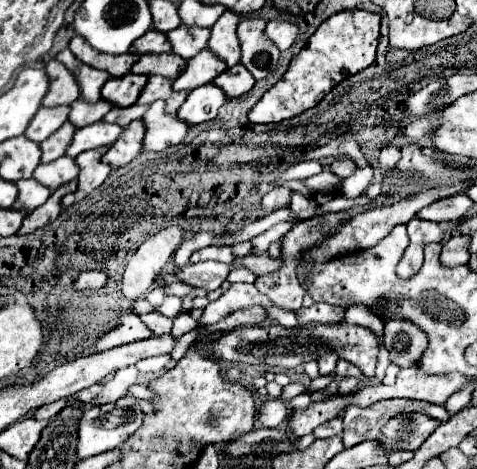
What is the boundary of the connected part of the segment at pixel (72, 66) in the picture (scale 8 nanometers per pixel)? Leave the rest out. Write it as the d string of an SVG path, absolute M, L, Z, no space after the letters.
M69 49L57 53L55 57L59 63L63 63L77 79L77 85L81 89L81 99L85 103L97 103L101 99L101 87L109 79L107 73L101 73L93 67L87 67L85 63L77 61Z

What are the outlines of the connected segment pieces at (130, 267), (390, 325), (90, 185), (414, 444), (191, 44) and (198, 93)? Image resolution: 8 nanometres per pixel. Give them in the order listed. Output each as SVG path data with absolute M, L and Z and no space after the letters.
M169 225L167 229L161 229L151 239L147 239L135 251L135 255L125 267L121 279L123 295L131 301L143 299L155 287L161 269L177 251L177 247L183 243L183 239L185 239L185 229L179 225Z
M391 319L385 323L383 345L387 347L391 361L399 367L417 365L427 349L427 335L409 319Z
M105 147L105 149L85 151L85 153L81 153L81 155L75 157L75 163L77 163L77 167L79 167L77 191L75 191L75 193L69 193L69 195L61 201L63 207L71 207L73 203L81 201L83 197L87 197L95 187L99 187L99 185L107 179L111 167L101 161L101 157L105 155L105 151L107 151L107 147Z
M397 415L381 429L381 437L377 441L389 449L415 451L439 425L441 421L427 415Z
M179 25L177 29L173 29L173 33L167 33L167 39L175 55L183 59L191 59L207 47L209 33L211 29L187 29L185 25Z
M203 85L187 95L185 103L179 107L177 117L187 125L199 125L217 117L217 109L225 103L225 95L215 85Z

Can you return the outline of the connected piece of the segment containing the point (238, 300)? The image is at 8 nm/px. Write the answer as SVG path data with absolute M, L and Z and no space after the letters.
M233 283L231 289L227 293L223 293L217 301L211 301L199 323L201 325L211 325L211 323L217 323L219 319L223 319L225 315L229 315L233 309L239 309L239 307L247 307L247 305L261 305L261 307L269 307L271 301L261 295L253 283Z

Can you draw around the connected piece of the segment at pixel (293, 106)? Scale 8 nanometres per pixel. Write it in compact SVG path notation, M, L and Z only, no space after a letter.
M361 9L341 11L323 21L321 27L311 35L309 43L301 49L301 53L293 57L287 73L249 111L249 121L277 123L301 115L303 111L315 107L345 77L369 67L375 61L375 49L379 43L379 21L379 13L369 13Z

